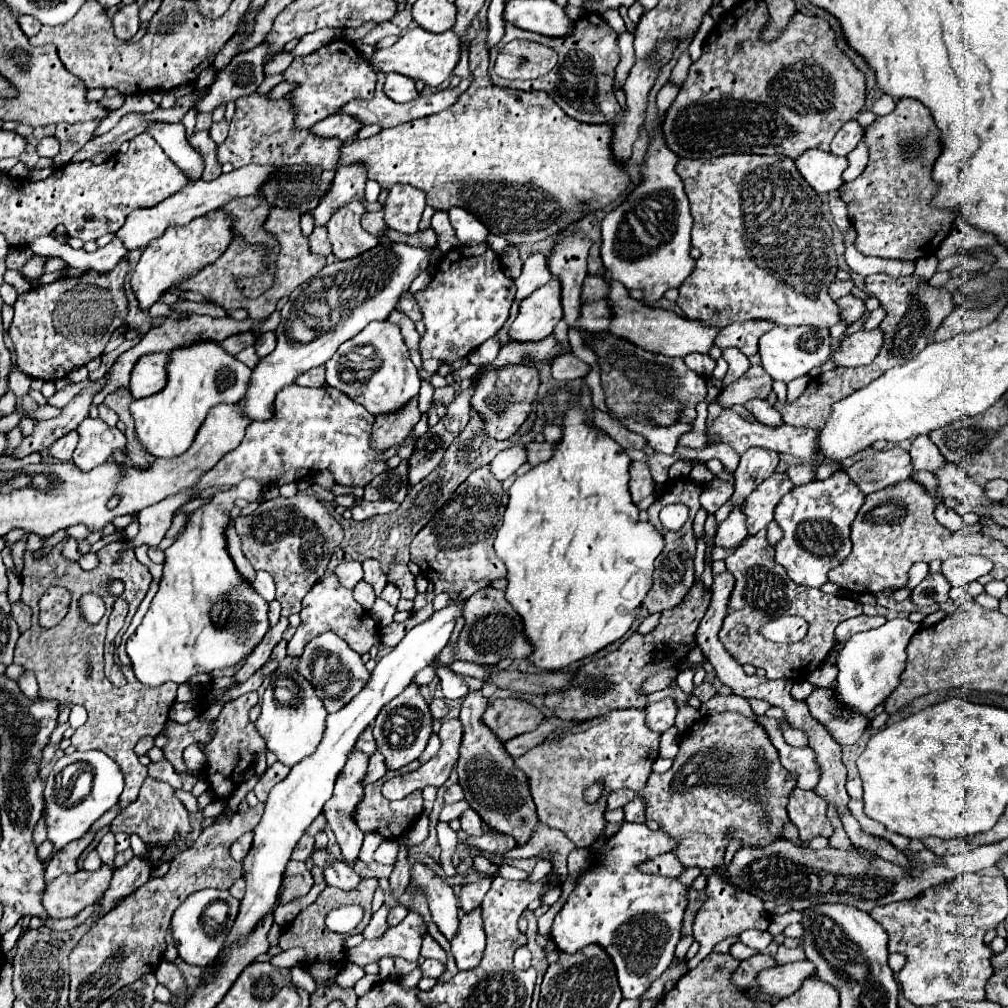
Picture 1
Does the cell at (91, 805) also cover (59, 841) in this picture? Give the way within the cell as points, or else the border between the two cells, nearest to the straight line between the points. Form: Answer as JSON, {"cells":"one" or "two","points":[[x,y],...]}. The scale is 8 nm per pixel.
{"cells":"one","points":[[74,822]]}

